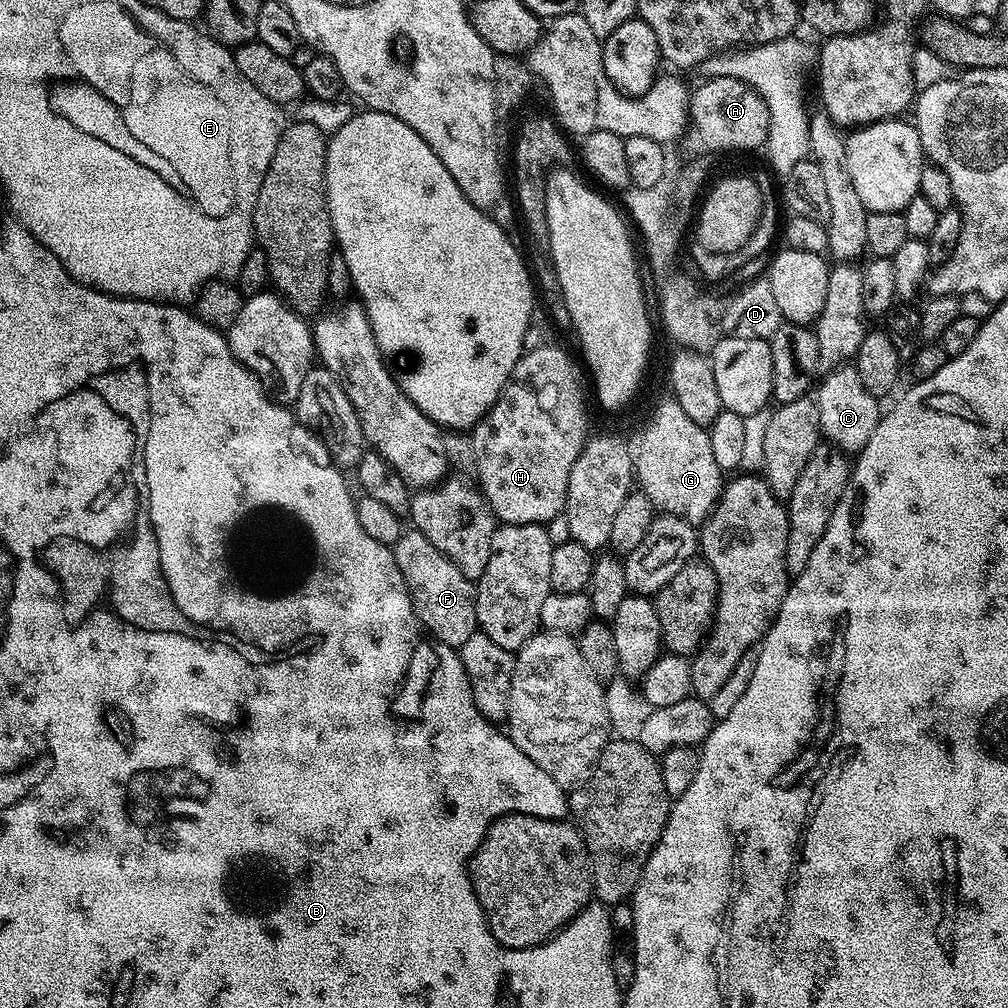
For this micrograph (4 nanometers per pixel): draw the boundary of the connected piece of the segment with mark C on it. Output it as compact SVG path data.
M841 366L823 373L815 389L814 399L823 439L836 445L845 454L859 454L866 442L870 442L870 434L874 434L878 426L882 407L880 408L881 401L871 396L866 386L862 386L862 378L858 378L856 367Z

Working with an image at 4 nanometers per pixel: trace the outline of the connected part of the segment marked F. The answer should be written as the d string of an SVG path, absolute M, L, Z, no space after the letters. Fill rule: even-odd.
M406 530L398 538L398 542L391 545L394 558L402 570L404 579L408 581L408 591L420 613L420 620L425 629L442 644L449 644L452 648L460 649L470 638L470 634L478 631L476 619L476 584L458 570L454 562L438 546L430 542L421 532Z

